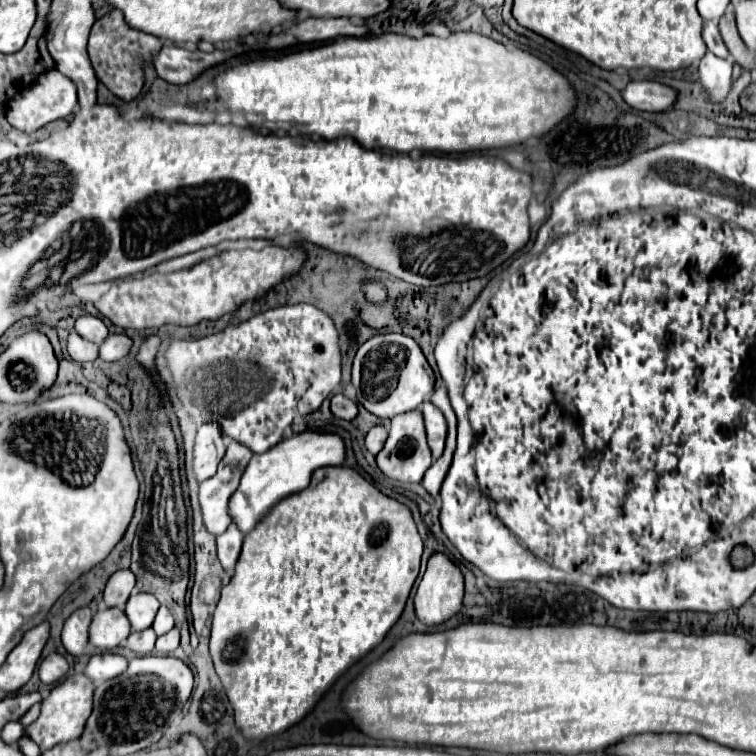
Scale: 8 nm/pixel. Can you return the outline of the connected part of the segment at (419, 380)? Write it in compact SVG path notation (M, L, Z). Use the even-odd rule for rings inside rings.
M379 334L359 346L353 360L353 386L357 400L375 416L391 420L397 414L417 410L429 400L435 374L427 364L421 348L405 334Z

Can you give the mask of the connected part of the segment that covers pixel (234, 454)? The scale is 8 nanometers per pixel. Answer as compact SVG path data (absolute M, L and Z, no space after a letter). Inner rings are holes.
M231 442L227 446L223 460L219 462L217 474L199 486L199 506L203 514L203 526L209 534L219 536L231 524L231 518L227 518L227 502L231 494L237 490L239 478L251 456L253 454L245 446Z

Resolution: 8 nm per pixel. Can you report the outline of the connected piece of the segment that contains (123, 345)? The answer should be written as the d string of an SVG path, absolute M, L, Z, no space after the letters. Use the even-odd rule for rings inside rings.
M109 334L105 342L99 346L99 358L107 362L121 360L131 348L131 340L125 334Z

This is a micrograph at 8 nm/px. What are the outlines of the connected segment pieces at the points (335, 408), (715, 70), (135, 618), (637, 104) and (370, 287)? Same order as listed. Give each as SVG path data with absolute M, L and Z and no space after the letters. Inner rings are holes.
M337 394L331 398L331 412L335 418L351 422L357 416L357 404L353 400L345 398L343 394Z
M707 52L699 64L699 82L711 104L725 102L733 84L733 64Z
M135 592L131 594L125 614L131 622L131 630L145 630L153 624L155 614L159 610L159 602L155 596L151 594L143 594L143 592Z
M631 80L621 92L623 100L635 110L661 112L675 102L675 90L653 80Z
M379 282L365 284L365 294L367 294L367 300L371 300L371 302L383 302L383 298L385 298L385 290Z

